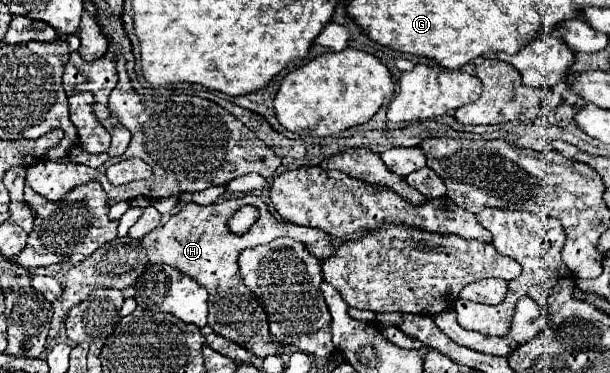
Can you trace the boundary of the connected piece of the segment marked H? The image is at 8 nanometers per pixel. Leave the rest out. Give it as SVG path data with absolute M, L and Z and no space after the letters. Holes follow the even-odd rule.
M246 193L244 197L238 199L228 199L220 203L210 203L210 205L198 205L198 203L186 203L182 211L172 215L166 225L156 227L150 231L146 237L142 237L142 245L148 253L150 263L168 263L182 271L184 275L192 277L198 285L206 287L208 291L208 325L214 329L214 333L240 343L248 351L252 351L258 357L268 357L276 355L282 351L282 345L274 343L268 331L268 319L254 295L244 287L240 273L238 273L238 255L246 247L256 247L274 241L276 237L292 237L300 243L306 243L312 255L318 259L328 257L334 253L332 239L328 233L312 227L300 227L294 223L284 223L272 217L268 211L268 205L262 201L262 197ZM242 205L254 205L260 209L260 219L250 227L250 231L242 237L230 233L226 221L228 217L240 209Z

